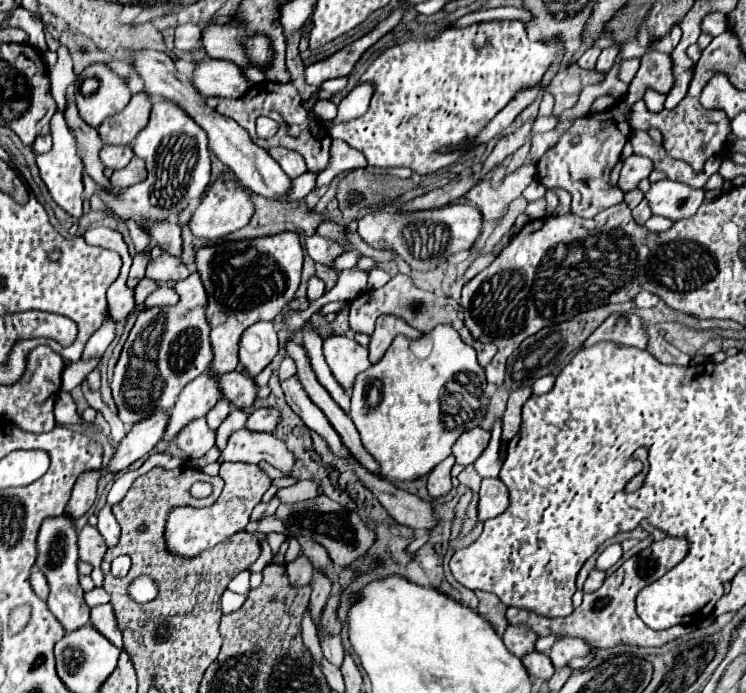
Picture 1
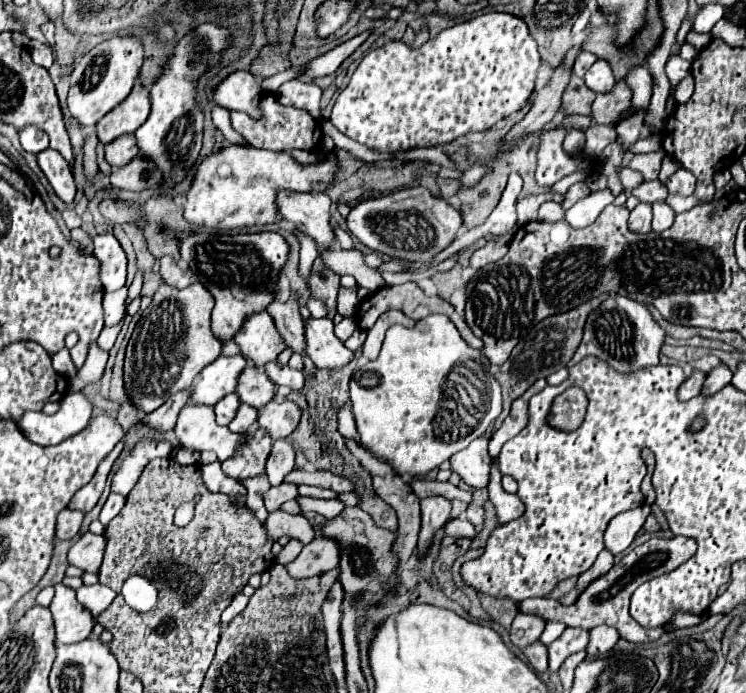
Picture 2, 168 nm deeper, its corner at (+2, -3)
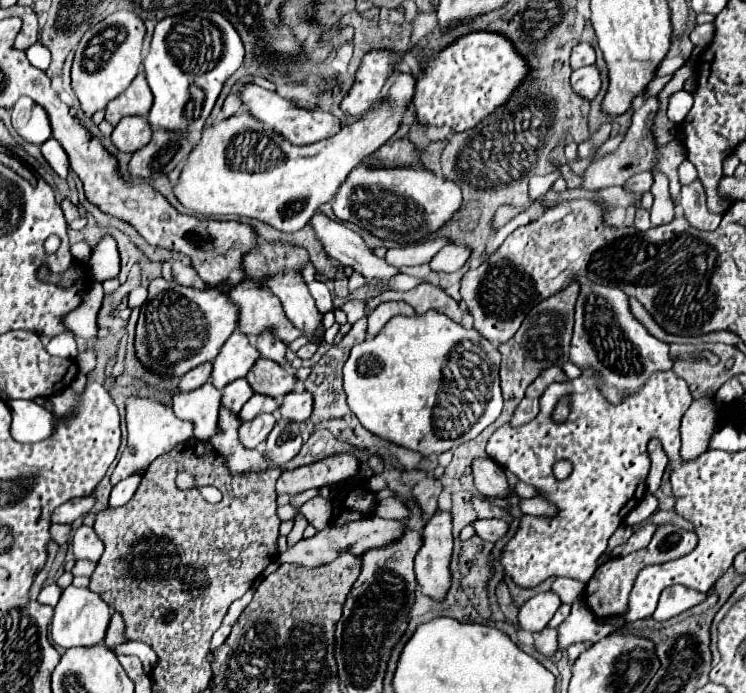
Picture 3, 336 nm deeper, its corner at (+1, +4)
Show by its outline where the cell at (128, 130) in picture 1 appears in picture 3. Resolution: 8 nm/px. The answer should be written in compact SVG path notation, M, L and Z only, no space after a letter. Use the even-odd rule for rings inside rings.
M138 73L138 77L132 81L132 85L122 95L112 99L112 103L108 103L106 121L112 127L116 127L122 117L128 117L128 115L144 117L144 115L148 115L150 107L152 107L150 87L144 79L144 73Z

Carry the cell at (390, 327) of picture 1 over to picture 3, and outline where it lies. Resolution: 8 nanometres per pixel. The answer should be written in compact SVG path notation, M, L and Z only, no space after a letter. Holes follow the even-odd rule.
M388 301L388 303L380 303L370 315L368 315L368 335L374 337L380 333L380 329L396 315L416 315L414 309L408 303L402 301Z

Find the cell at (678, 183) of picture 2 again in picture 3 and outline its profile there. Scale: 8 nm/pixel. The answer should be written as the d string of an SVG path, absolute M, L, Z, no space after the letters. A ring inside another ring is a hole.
M700 179L692 181L690 185L682 185L682 191L678 195L678 203L680 203L688 223L696 229L712 231L718 227L718 223L722 219L722 215L708 211L706 195L704 195L704 187L702 187Z

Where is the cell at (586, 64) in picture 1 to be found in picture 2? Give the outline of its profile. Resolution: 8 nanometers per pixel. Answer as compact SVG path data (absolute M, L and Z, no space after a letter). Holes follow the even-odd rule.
M579 52L577 58L575 58L575 64L573 64L573 74L583 76L595 64L595 60L597 60L595 54L591 54L591 52Z

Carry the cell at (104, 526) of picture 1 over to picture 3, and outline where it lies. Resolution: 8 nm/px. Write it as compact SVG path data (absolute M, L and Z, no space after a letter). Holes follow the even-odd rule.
M132 475L120 483L116 483L116 487L112 487L112 493L110 493L110 507L120 507L124 503L128 503L136 491L140 483L140 475Z

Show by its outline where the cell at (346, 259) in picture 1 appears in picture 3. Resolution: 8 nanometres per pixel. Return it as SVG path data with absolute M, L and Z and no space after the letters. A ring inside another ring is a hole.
M430 237L422 243L412 243L406 247L388 249L386 251L386 263L392 263L394 267L422 265L422 263L428 263L446 243L448 243L448 239L444 239L444 237L438 237L438 239Z

